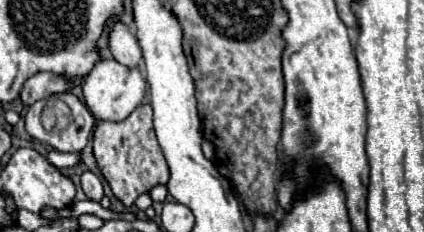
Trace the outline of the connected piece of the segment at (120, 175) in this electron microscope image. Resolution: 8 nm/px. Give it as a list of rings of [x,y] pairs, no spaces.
[[[150,104],[138,106],[122,122],[100,120],[94,128],[94,156],[114,196],[126,208],[130,208],[140,194],[150,192],[158,184],[168,184],[168,164],[154,134]]]

